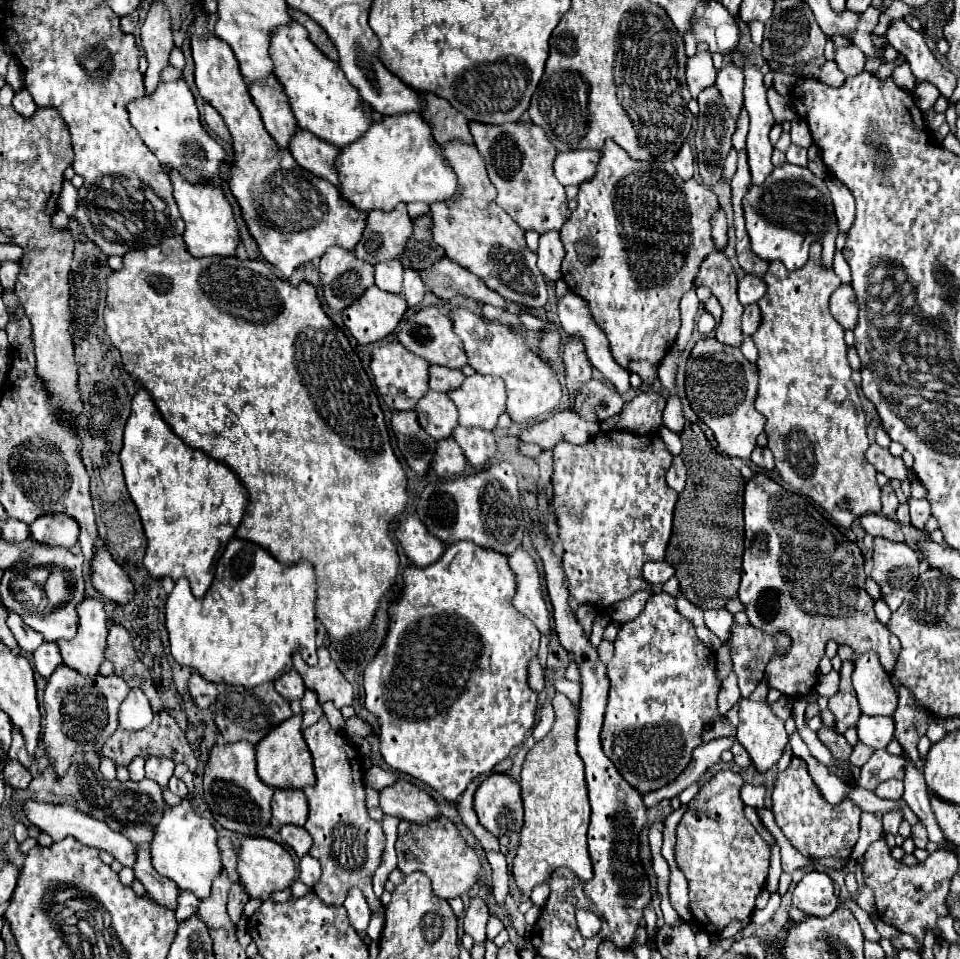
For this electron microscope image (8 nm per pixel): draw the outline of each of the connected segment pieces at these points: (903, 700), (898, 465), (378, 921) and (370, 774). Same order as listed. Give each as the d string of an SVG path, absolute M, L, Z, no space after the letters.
M899 688L899 706L893 714L893 720L895 720L895 738L899 740L905 756L911 758L913 764L923 768L921 756L917 752L917 742L925 734L927 724L931 722L931 714L915 706L915 702L911 700L911 692L907 692L907 688Z
M871 444L869 450L865 452L865 458L869 464L875 466L877 472L885 474L889 480L897 478L897 480L907 480L909 478L909 470L907 466L903 464L901 458L895 458L889 454L889 450L877 446L877 444Z
M373 912L371 914L371 922L369 922L369 926L367 926L367 930L365 930L365 934L373 940L373 942L377 942L379 940L379 936L381 936L381 930L383 930L383 914L377 914L377 912Z
M371 766L365 776L367 776L369 786L375 788L377 792L383 790L383 788L387 788L387 786L391 786L395 782L395 774L393 772L387 772L387 770L379 768L379 766Z

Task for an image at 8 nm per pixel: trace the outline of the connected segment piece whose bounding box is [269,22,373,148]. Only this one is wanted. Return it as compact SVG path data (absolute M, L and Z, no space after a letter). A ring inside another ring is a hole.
M299 22L271 30L269 56L273 60L273 74L283 86L299 128L313 132L337 148L355 142L369 128L373 122L371 106L361 100L355 88L351 88L341 68L333 60L327 60L327 56L323 56L323 52L311 44L307 30Z

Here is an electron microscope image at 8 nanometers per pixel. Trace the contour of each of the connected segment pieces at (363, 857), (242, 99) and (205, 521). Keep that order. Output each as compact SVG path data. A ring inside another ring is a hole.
M325 716L307 728L303 732L303 738L313 756L313 768L315 768L315 778L317 778L315 786L303 788L307 796L307 804L309 804L309 818L303 828L313 838L313 846L309 854L317 858L323 868L323 874L313 890L325 904L341 906L347 896L347 890L355 886L367 898L367 904L373 910L379 910L381 904L373 894L371 876L381 864L381 854L385 848L385 834L383 834L381 824L375 822L367 814L359 754L347 752L347 748L351 746L347 746L343 734L335 732L327 724Z
M197 6L195 34L191 36L195 86L199 94L221 114L231 132L233 162L229 170L229 190L237 198L241 216L263 258L273 264L283 278L291 278L297 266L319 260L329 246L353 250L363 236L367 214L351 208L351 204L343 204L337 188L331 182L301 168L289 150L275 144L275 140L263 128L257 108L247 96L247 84L239 76L239 64L235 64L231 48L209 34L205 20L207 14L201 6Z
M137 390L131 402L131 416L125 426L123 450L119 454L119 460L123 466L129 496L137 506L147 536L143 568L149 572L151 578L157 580L171 578L173 582L177 582L179 578L187 578L193 596L203 598L213 580L213 564L223 552L225 544L231 540L231 536L235 536L235 530L243 518L243 512L247 508L247 490L243 490L239 478L225 464L219 464L203 452L189 448L179 436L175 436L167 422L157 414L151 396L147 396L147 392L143 390Z

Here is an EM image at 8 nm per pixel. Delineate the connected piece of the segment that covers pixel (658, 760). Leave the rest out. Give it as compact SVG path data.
M665 592L653 594L641 614L621 626L615 638L615 656L607 664L611 688L601 730L601 746L619 774L637 792L647 794L675 780L691 762L693 748L701 744L703 728L721 718L715 708L719 680L715 676L715 664L709 662L709 656L713 656L713 652L701 644L693 624L677 612L675 598Z

